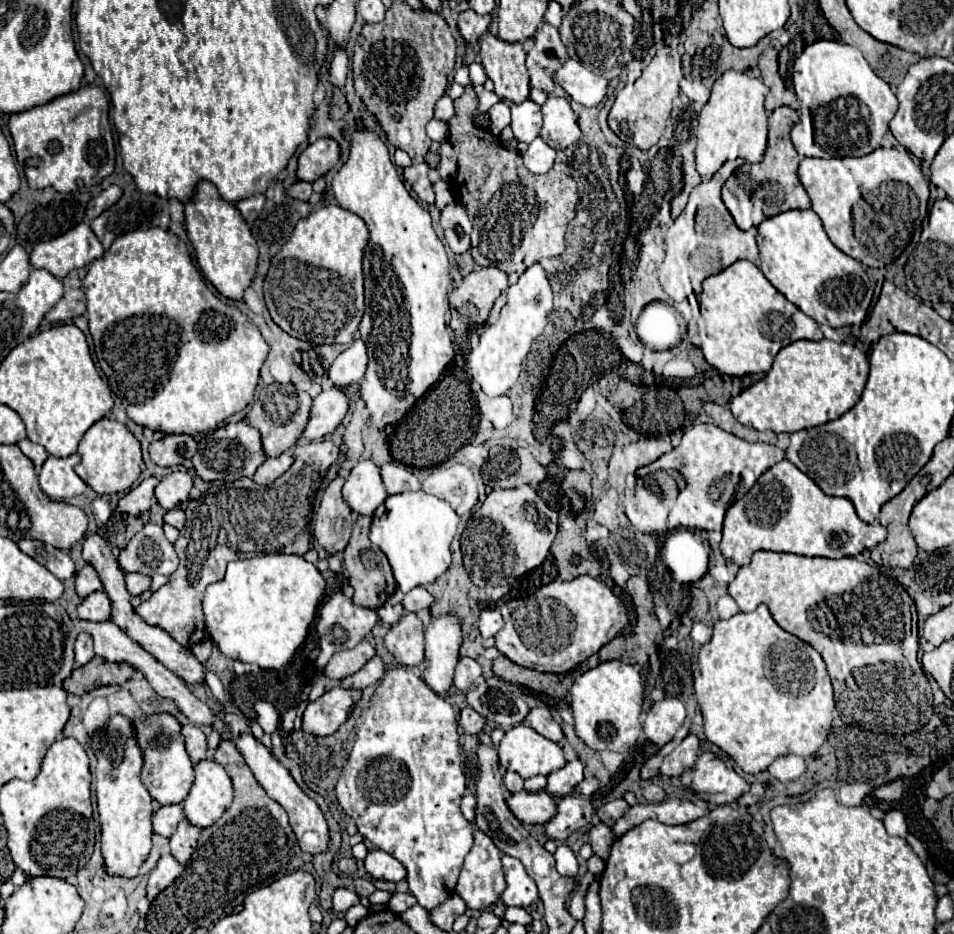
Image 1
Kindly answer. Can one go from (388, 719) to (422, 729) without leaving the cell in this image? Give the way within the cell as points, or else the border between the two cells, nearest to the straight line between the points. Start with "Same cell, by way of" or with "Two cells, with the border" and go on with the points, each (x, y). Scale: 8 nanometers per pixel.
Same cell, by way of (405, 725)

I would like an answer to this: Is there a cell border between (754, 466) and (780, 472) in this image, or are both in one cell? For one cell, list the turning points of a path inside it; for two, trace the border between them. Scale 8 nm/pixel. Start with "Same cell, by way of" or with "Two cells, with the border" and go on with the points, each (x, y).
Two cells, with the border (735, 501), (746, 495), (757, 482), (757, 479), (769, 467), (773, 467), (775, 463), (786, 458)

